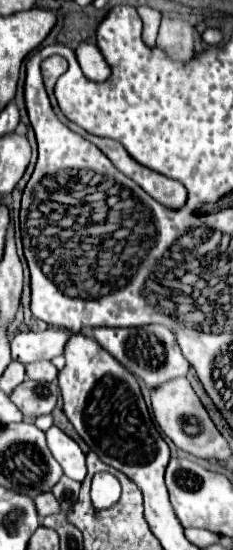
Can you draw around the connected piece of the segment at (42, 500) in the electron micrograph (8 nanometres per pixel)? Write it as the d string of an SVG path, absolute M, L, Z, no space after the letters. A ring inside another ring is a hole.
M42 493L42 495L38 495L38 497L34 499L34 503L36 503L36 509L38 509L40 521L42 521L46 515L58 511L58 501L54 499L52 493Z

